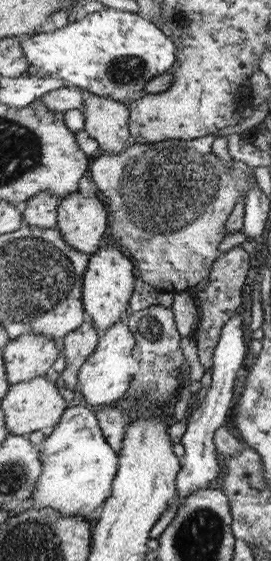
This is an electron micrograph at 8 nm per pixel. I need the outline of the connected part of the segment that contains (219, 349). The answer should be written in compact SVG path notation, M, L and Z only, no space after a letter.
M241 311L234 315L225 326L223 326L222 335L220 335L218 345L214 348L214 365L212 369L212 382L208 389L208 394L205 401L199 403L195 410L192 411L188 418L186 432L184 433L181 445L184 447L185 454L183 455L182 471L178 475L178 494L174 502L167 508L166 514L155 522L155 528L151 531L154 539L161 538L161 535L172 521L176 519L176 511L180 505L184 503L184 499L198 491L198 489L209 489L215 487L212 484L219 481L222 473L222 466L220 465L219 453L213 444L213 434L219 427L225 423L227 419L227 411L231 409L231 401L233 401L233 383L237 377L237 371L245 363L245 355L247 349L243 342L243 320Z

